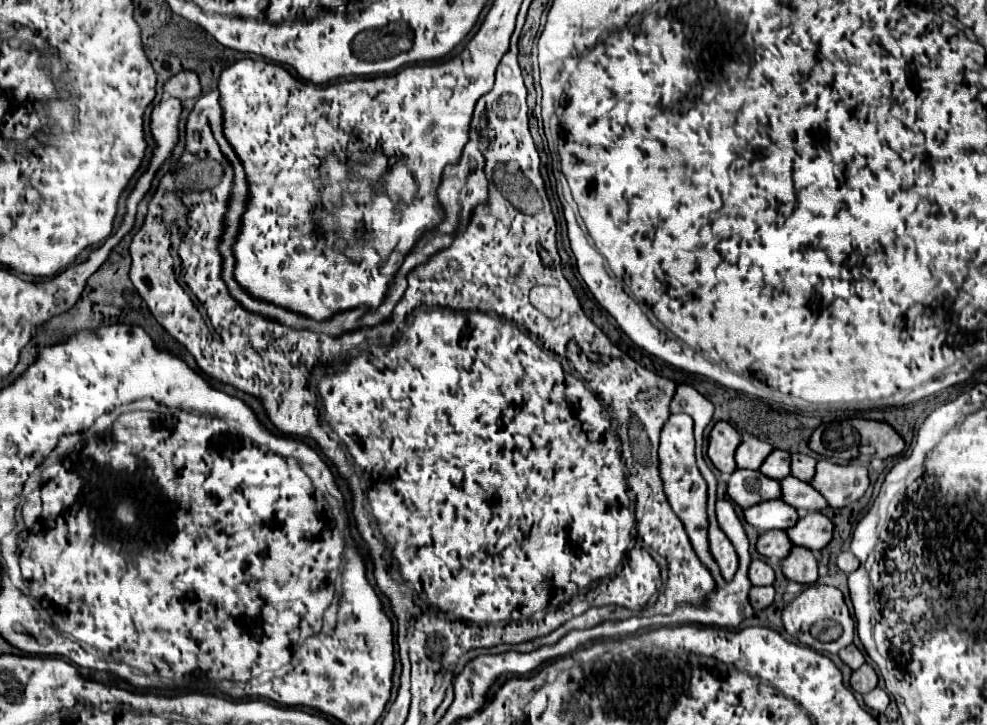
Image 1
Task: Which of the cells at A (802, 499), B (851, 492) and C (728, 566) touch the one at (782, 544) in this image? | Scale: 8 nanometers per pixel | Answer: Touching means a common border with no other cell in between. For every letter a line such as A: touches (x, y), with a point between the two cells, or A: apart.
A: apart
B: apart
C: apart

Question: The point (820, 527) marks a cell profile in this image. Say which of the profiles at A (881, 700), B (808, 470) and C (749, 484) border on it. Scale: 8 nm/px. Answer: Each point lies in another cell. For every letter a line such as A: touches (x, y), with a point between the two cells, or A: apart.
A: apart
B: apart
C: apart

